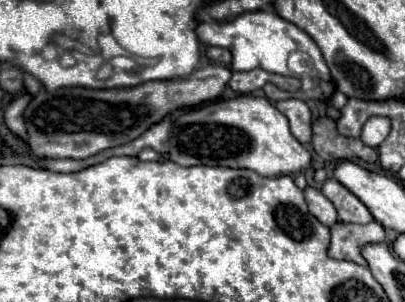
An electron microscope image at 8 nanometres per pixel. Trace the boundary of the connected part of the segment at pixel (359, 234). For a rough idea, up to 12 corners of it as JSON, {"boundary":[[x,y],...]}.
{"boundary":[[375,220],[331,226],[329,256],[365,266],[363,244],[385,240]]}

